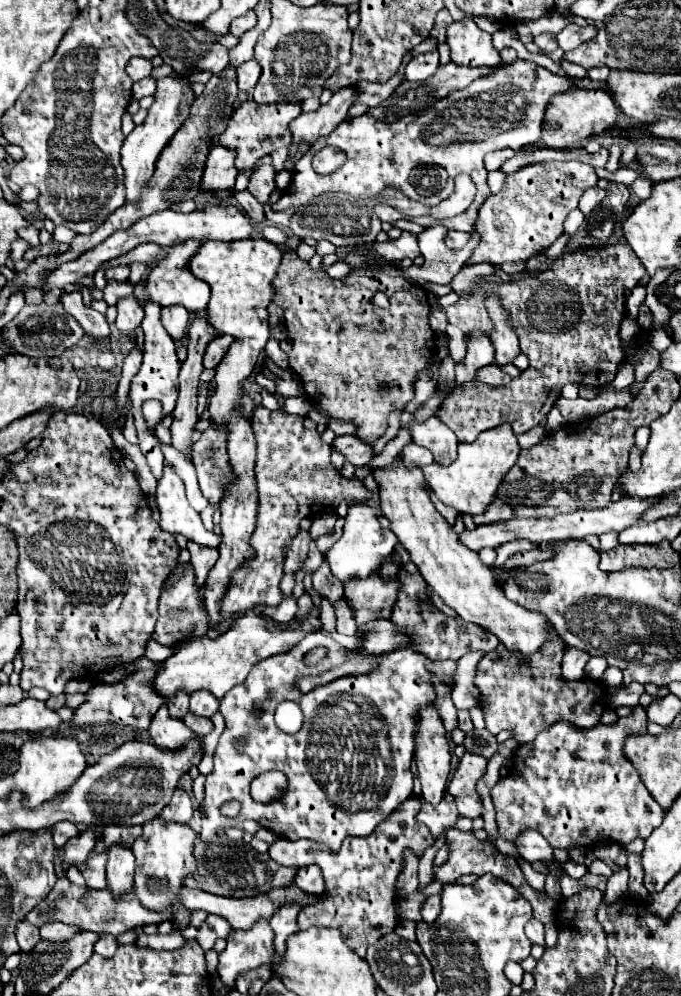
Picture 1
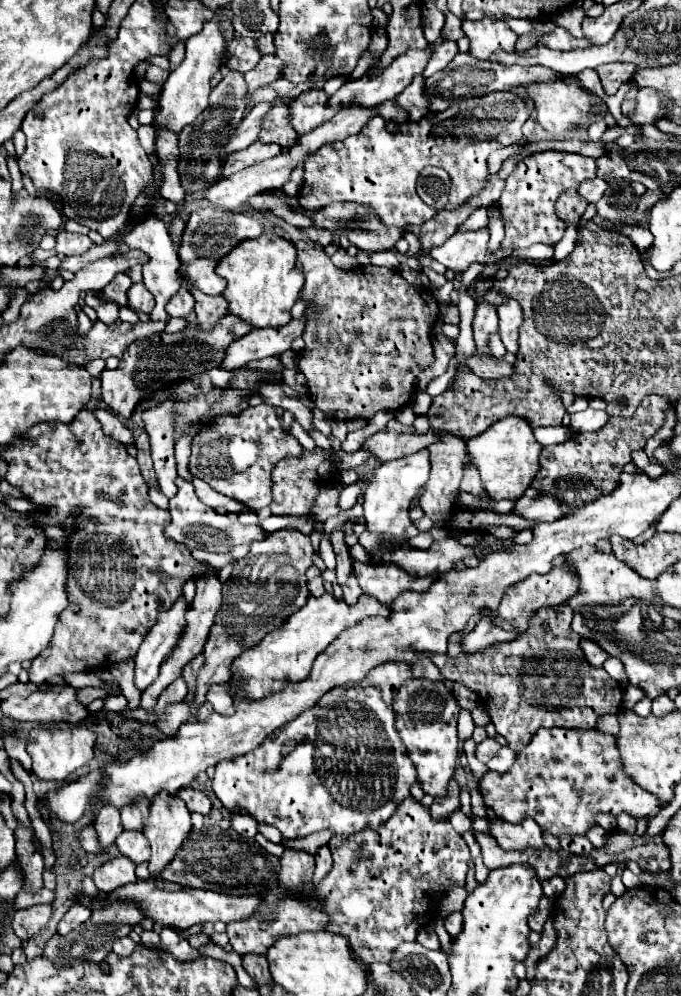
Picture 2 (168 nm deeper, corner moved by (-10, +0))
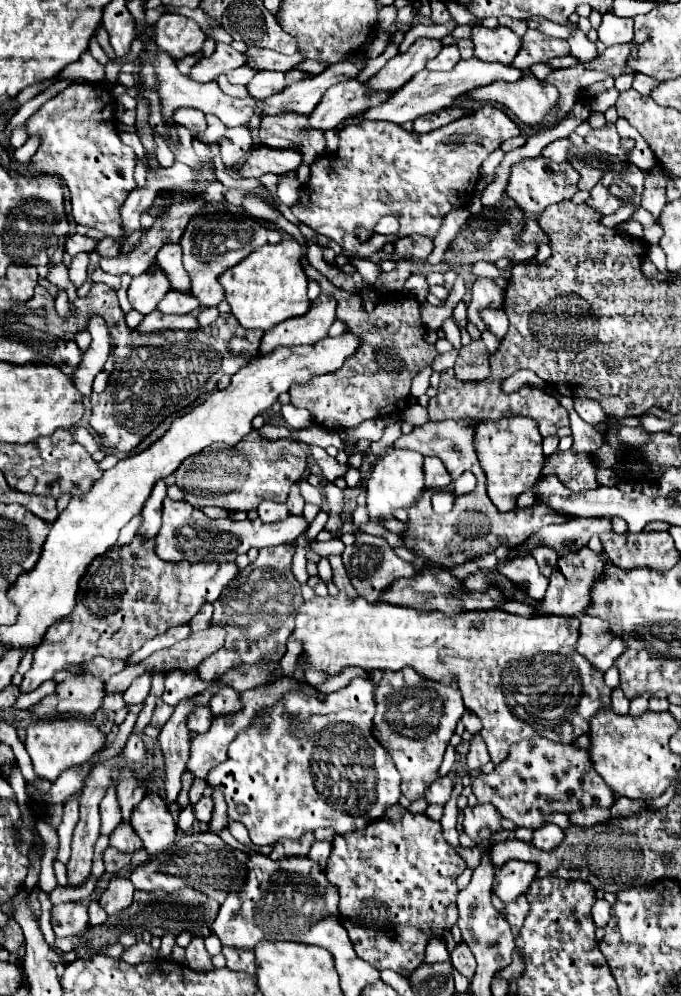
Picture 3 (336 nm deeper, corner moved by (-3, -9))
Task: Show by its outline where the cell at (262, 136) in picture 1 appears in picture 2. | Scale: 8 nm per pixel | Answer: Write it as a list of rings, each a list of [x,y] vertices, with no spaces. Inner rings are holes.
[[[311,89],[303,95],[299,95],[289,107],[291,107],[291,125],[297,131],[297,135],[311,133],[315,127],[329,121],[339,109],[333,109],[327,105],[329,97],[323,89]]]

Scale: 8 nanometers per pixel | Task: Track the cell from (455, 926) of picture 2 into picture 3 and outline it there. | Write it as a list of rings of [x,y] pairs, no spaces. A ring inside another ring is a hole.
[[[464,942],[456,944],[456,948],[450,954],[450,962],[460,974],[464,974],[468,980],[472,980],[472,976],[476,972],[476,960],[474,960],[474,954],[470,952],[470,948]]]

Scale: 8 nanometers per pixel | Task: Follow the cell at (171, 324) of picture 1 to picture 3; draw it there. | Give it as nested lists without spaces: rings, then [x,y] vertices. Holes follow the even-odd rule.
[[[166,292],[166,296],[158,302],[158,310],[164,314],[188,314],[198,308],[198,300],[192,294],[180,294],[180,292]]]

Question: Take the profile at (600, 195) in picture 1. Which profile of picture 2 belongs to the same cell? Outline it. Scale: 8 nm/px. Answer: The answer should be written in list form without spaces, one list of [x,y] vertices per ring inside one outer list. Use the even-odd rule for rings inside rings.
[[[625,226],[623,228],[611,228],[611,232],[625,235],[631,239],[634,245],[641,251],[647,250],[653,243],[654,237],[649,229],[643,226]]]

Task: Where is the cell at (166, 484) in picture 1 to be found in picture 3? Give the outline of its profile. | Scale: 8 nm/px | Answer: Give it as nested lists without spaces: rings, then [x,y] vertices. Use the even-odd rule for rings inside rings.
[[[164,500],[162,510],[162,528],[156,536],[156,554],[162,560],[172,562],[218,562],[218,560],[234,560],[238,554],[246,554],[250,548],[272,548],[280,546],[284,542],[296,540],[304,530],[308,528],[308,522],[304,516],[288,516],[282,522],[264,524],[260,518],[256,520],[244,520],[236,522],[230,518],[224,520],[212,520],[202,510],[190,506],[184,500]]]

